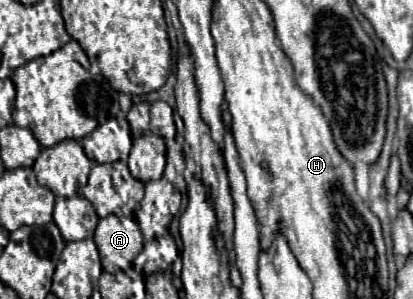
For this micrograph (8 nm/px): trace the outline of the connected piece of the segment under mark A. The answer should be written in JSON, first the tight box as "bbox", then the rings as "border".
{"bbox":[94,216,142,274],"border":[[[106,216],[98,222],[96,226],[96,232],[94,232],[94,242],[96,242],[96,248],[100,252],[100,260],[102,260],[102,268],[110,274],[118,272],[118,270],[126,270],[132,266],[134,258],[142,252],[142,234],[140,234],[140,228],[133,217],[118,217],[118,216]]]}

